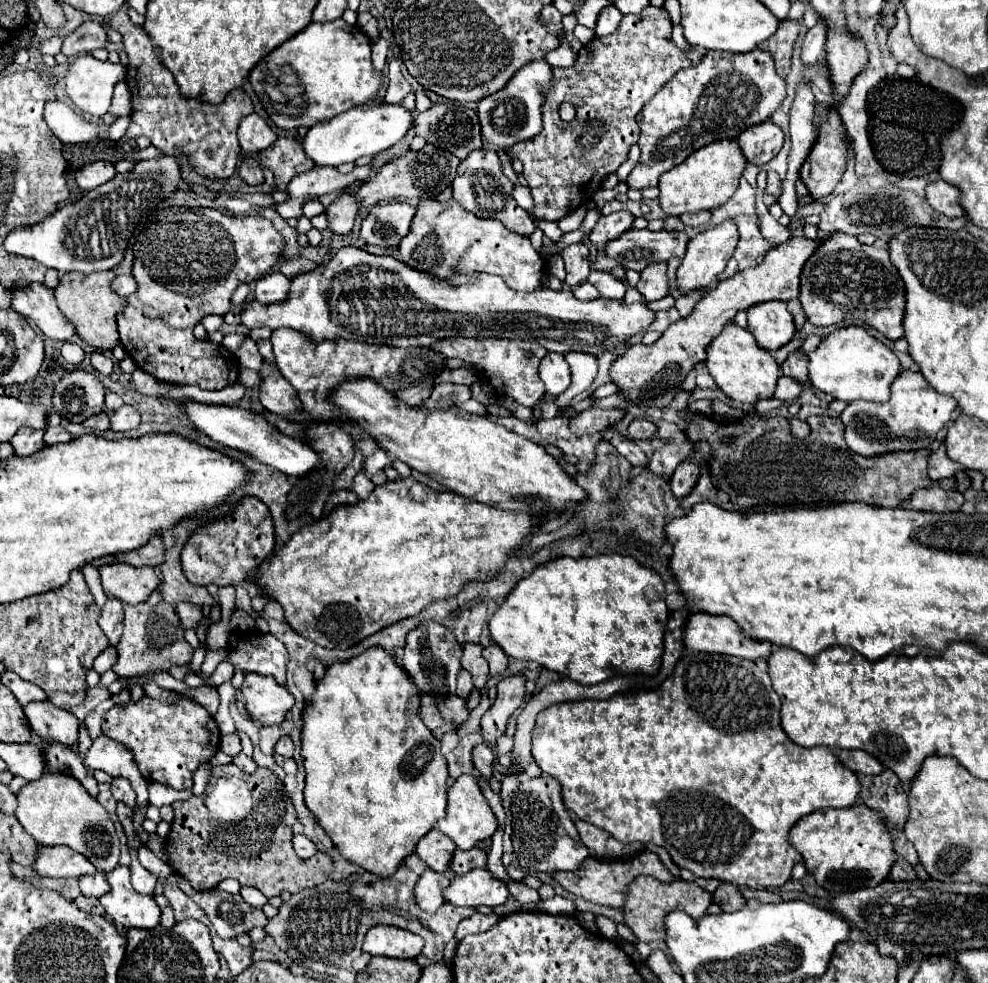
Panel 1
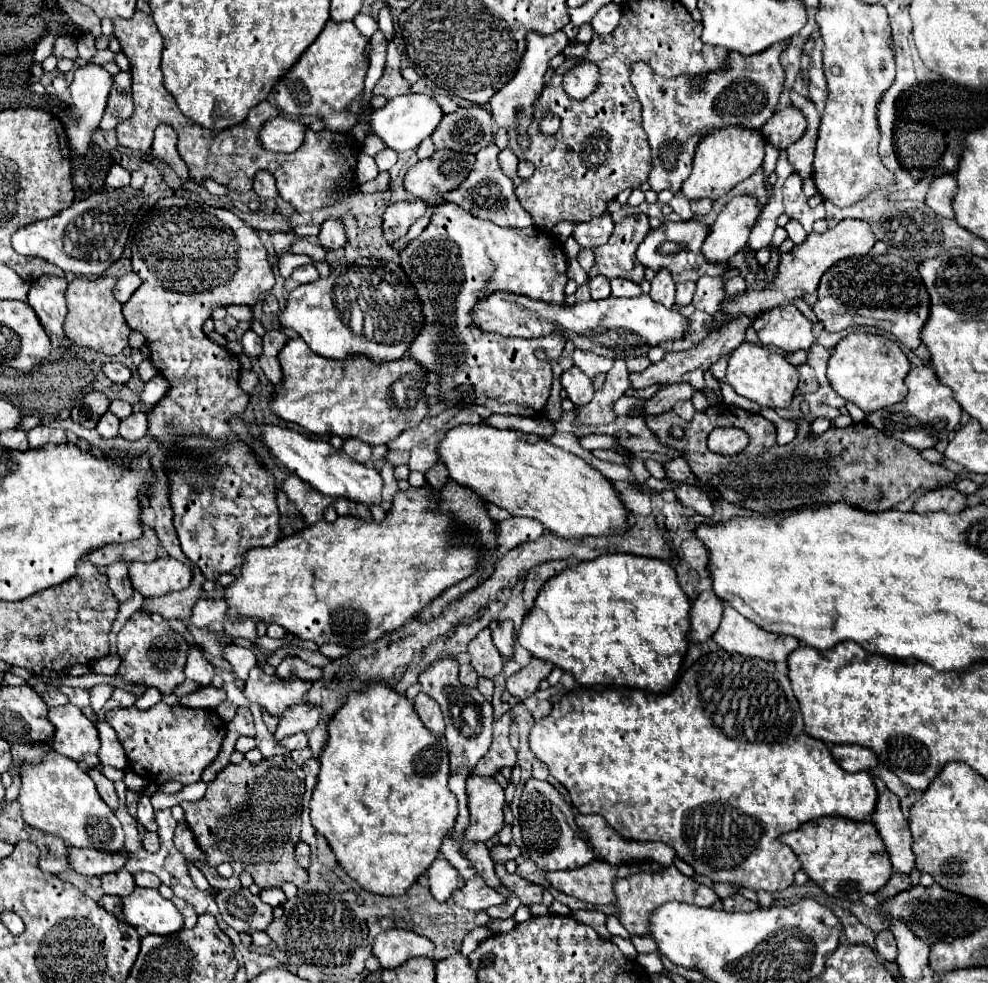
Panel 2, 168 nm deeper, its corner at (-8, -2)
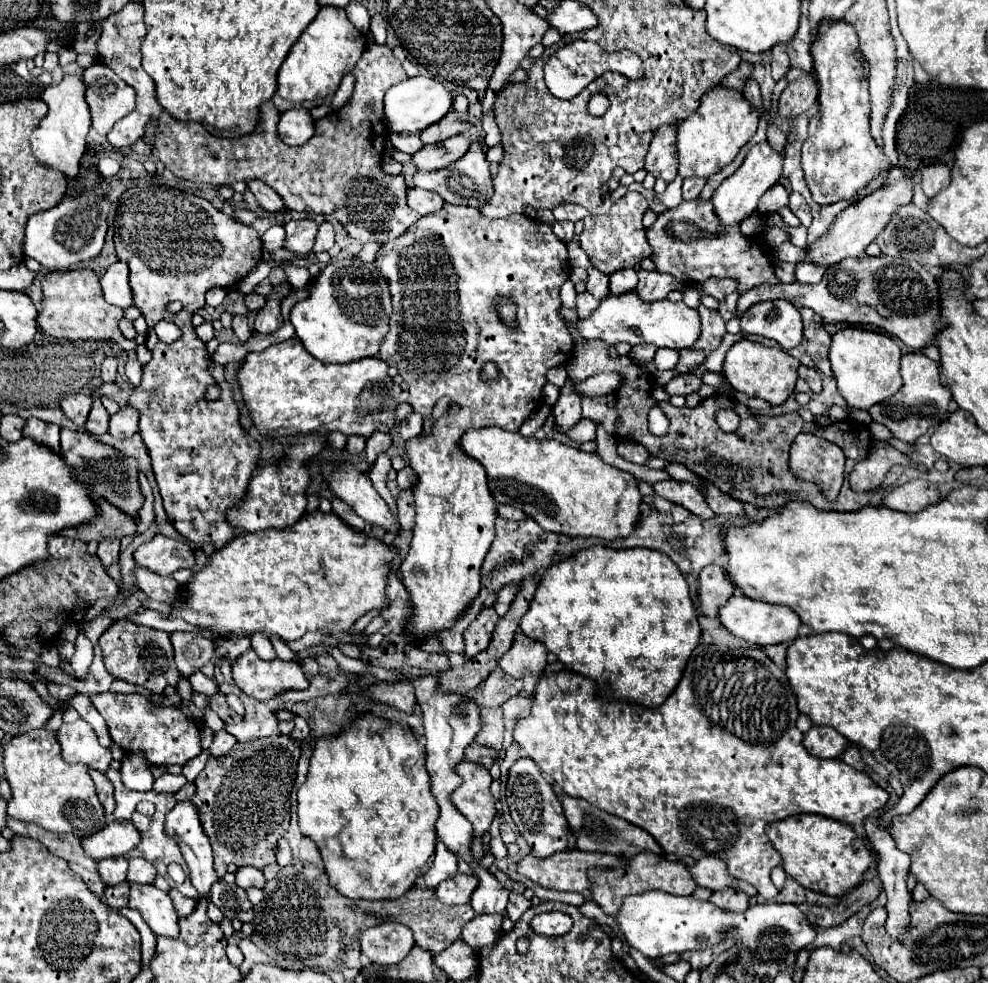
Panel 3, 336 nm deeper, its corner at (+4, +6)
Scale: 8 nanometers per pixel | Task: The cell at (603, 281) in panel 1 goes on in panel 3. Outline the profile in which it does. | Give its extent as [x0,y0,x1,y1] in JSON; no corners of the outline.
[609,269,637,295]

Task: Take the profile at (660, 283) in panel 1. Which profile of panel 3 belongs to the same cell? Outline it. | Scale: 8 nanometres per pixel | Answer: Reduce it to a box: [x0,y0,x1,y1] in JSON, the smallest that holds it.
[635,269,685,303]

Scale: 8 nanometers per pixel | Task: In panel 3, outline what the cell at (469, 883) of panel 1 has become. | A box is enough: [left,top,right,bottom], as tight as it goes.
[435,873,479,905]

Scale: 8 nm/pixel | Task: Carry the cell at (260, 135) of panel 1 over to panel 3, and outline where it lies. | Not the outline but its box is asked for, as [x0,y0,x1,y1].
[277,109,313,145]

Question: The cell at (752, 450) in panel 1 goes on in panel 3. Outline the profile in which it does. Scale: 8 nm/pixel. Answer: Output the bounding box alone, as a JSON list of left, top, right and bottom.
[565,341,873,511]

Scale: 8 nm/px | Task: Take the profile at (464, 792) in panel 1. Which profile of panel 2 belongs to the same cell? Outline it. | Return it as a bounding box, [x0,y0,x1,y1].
[465,775,505,841]

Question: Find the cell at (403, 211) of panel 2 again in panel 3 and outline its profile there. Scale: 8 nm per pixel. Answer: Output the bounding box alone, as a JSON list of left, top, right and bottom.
[407,187,445,215]

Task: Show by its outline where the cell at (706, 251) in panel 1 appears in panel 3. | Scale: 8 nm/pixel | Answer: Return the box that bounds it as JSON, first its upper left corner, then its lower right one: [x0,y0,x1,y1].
[711,141,783,227]

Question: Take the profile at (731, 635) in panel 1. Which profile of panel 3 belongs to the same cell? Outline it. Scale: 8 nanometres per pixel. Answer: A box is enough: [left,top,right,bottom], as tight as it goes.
[719,595,801,647]

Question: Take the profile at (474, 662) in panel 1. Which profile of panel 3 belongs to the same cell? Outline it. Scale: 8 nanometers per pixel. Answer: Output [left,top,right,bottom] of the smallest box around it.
[463,607,499,659]

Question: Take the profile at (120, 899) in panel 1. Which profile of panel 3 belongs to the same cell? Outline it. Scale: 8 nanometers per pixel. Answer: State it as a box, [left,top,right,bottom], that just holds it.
[127,883,179,935]

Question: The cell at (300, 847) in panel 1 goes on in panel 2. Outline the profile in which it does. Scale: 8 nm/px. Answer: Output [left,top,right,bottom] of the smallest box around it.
[295,841,311,869]

